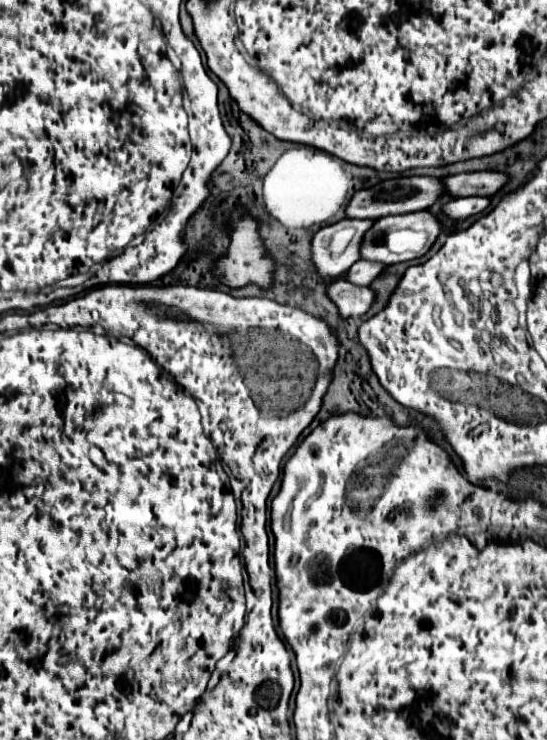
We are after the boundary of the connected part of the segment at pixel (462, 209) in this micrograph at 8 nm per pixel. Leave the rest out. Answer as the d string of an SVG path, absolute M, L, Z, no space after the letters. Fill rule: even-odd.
M463 197L463 199L453 199L447 205L443 205L443 211L453 217L453 219L467 219L471 215L477 215L489 207L487 197Z

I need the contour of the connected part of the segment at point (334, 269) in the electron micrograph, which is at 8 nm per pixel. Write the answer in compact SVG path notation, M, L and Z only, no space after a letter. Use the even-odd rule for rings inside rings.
M343 219L335 225L329 225L329 227L323 227L315 237L313 237L313 261L317 265L317 271L321 277L339 277L343 275L355 261L361 259L361 253L359 253L359 247L361 247L361 241L363 241L363 235L371 229L375 221L359 221L359 219ZM343 227L355 227L355 237L351 239L351 243L347 245L347 249L341 253L341 255L331 255L329 251L329 243L333 239L333 233L337 229L343 229Z

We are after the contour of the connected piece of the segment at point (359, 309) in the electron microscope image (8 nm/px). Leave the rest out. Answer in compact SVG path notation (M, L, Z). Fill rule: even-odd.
M339 279L333 285L329 285L327 293L331 301L335 301L343 317L361 317L371 309L375 301L375 291L371 287L351 285L345 279Z

